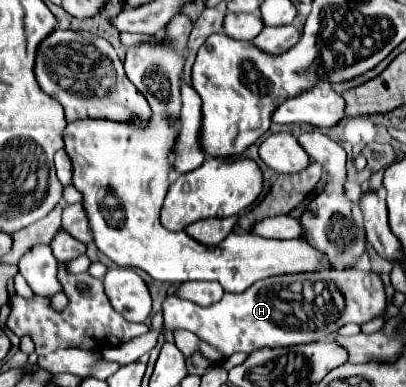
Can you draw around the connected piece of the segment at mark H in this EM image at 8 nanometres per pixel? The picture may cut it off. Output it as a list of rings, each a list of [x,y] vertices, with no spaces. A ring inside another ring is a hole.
[[[323,269],[315,273],[279,275],[247,287],[243,293],[225,293],[221,301],[201,307],[181,297],[167,297],[163,303],[163,331],[191,331],[201,341],[215,347],[223,357],[237,351],[253,353],[263,347],[293,347],[323,341],[347,323],[367,323],[383,315],[387,305],[383,281],[373,271]],[[303,283],[311,283],[303,291]],[[303,295],[307,297],[303,301]]]

